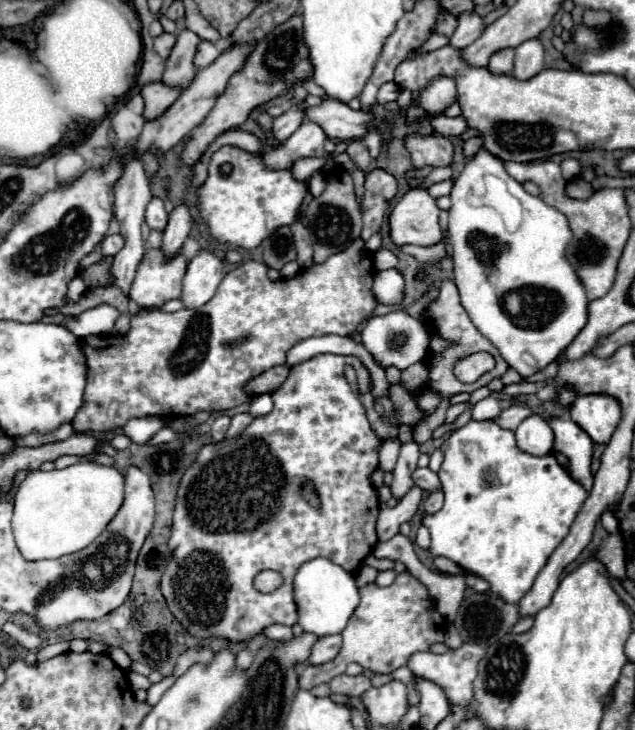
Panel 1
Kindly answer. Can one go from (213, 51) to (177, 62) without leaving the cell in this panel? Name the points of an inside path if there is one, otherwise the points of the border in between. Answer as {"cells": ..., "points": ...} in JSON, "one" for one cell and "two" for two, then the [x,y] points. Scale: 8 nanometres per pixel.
{"cells":"two","points":[[197,70],[197,67],[193,64],[193,60],[195,54],[197,53],[198,45],[200,44],[200,41],[203,40]]}

